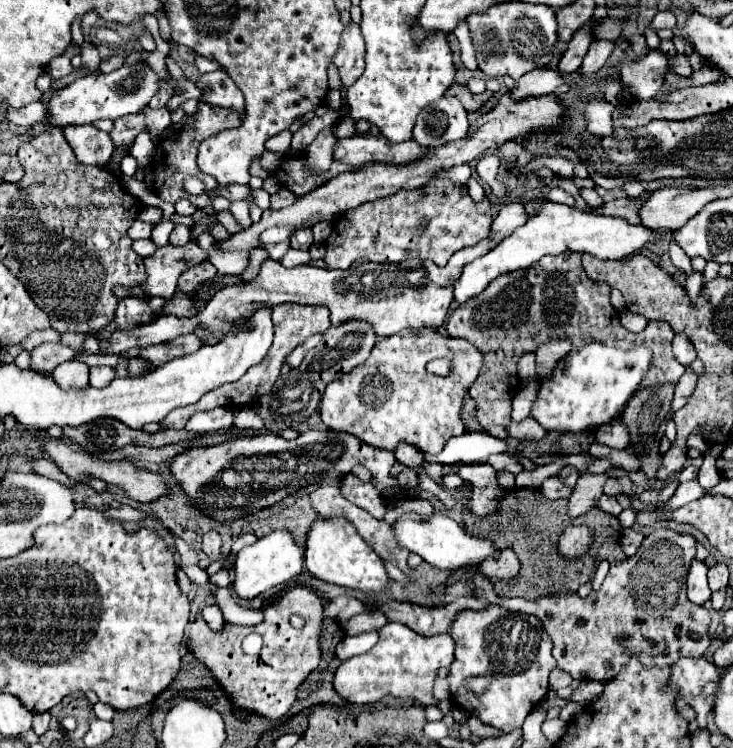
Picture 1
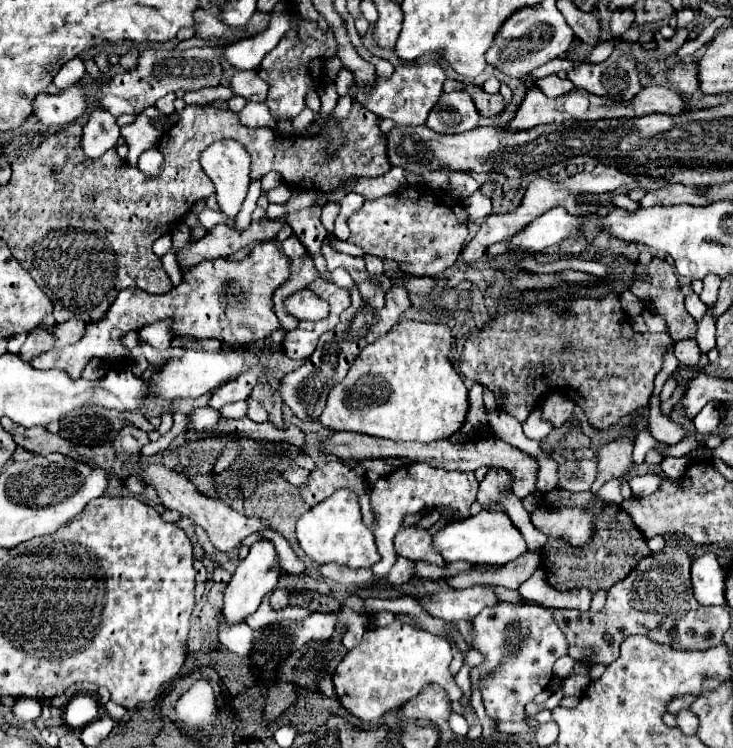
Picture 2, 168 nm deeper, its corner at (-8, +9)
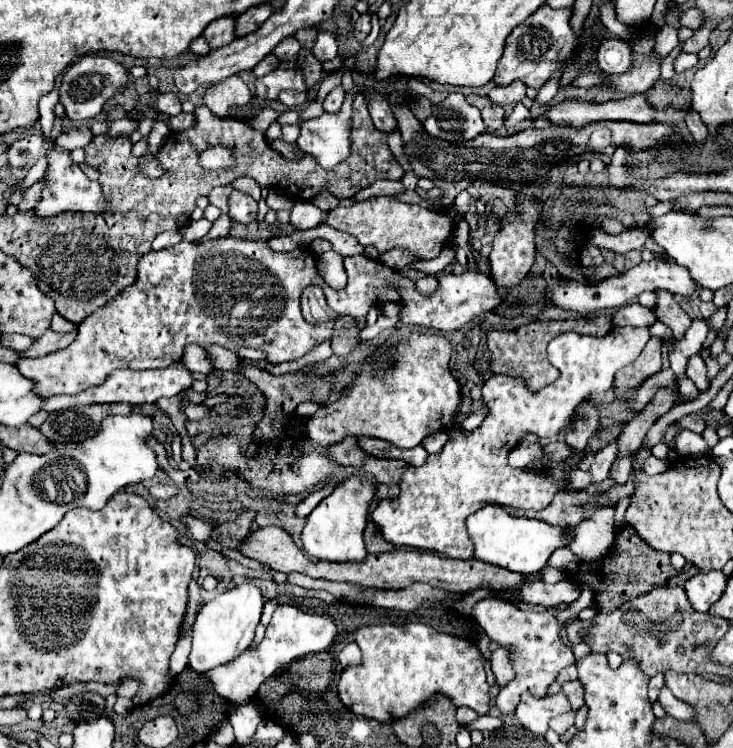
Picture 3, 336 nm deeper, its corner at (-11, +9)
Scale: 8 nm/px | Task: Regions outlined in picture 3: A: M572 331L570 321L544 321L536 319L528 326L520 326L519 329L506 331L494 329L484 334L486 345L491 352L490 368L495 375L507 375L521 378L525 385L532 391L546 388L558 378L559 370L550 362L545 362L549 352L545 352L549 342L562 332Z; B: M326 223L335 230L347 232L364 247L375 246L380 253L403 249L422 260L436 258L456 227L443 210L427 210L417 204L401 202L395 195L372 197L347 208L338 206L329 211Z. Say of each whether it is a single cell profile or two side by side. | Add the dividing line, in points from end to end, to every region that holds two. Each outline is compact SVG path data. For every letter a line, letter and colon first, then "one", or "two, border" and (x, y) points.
A: one
B: one

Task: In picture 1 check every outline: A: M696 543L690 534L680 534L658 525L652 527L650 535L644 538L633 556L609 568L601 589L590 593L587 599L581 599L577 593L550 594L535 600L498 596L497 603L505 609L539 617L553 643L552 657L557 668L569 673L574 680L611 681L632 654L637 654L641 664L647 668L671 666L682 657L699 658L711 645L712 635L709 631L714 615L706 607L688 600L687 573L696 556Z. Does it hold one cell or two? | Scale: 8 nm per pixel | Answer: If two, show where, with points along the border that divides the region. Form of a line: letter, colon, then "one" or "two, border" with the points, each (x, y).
A: one

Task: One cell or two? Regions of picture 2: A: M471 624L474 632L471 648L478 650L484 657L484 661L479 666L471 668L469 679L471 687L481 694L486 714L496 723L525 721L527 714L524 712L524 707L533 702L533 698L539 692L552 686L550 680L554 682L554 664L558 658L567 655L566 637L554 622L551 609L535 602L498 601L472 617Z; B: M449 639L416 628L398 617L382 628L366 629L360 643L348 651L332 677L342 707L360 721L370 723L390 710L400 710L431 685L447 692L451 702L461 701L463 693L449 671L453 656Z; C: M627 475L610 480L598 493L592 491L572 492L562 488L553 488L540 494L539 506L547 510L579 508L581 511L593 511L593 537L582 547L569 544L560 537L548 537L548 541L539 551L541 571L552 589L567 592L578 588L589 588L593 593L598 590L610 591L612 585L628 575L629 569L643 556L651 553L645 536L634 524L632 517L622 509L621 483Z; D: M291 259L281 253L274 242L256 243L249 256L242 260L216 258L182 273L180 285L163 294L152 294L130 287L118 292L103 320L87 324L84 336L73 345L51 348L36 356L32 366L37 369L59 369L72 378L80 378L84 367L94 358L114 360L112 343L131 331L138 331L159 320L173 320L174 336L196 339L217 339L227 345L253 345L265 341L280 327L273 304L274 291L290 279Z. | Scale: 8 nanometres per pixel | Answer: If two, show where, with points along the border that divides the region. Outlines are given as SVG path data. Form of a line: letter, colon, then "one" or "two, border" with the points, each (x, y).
A: one
B: one
C: two, border (595, 493), (595, 497), (599, 500), (620, 505)
D: one

